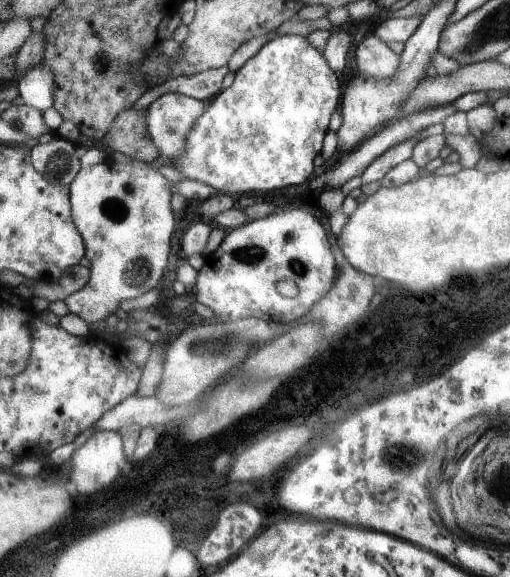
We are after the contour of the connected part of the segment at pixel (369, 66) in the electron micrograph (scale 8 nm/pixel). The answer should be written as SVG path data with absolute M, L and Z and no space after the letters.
M374 35L363 38L354 49L357 74L371 78L393 78L397 74L400 56Z

